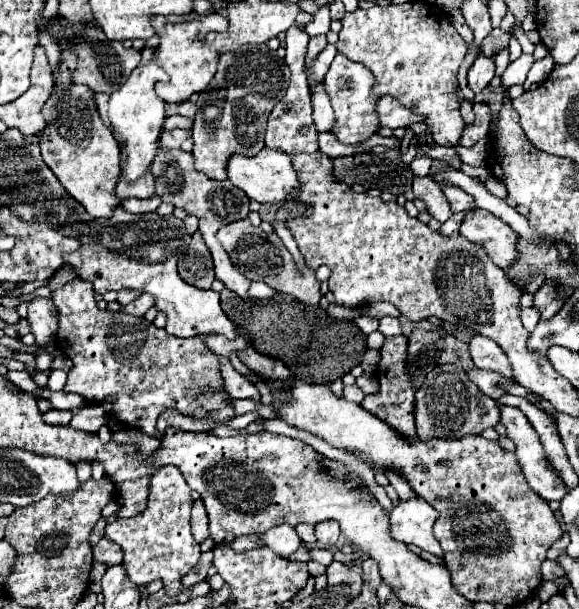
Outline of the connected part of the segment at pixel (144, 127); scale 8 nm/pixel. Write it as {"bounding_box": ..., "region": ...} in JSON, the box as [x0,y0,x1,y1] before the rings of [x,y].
{"bounding_box":[108,60,168,182],"region":[[[150,60],[148,64],[140,64],[138,68],[134,68],[134,72],[124,82],[124,86],[110,96],[108,120],[112,130],[124,140],[124,146],[126,146],[126,160],[122,166],[122,178],[126,182],[134,182],[148,172],[158,148],[156,140],[160,136],[164,118],[166,118],[164,114],[166,104],[154,92],[154,84],[158,80],[168,80],[168,76],[154,60]]]}

